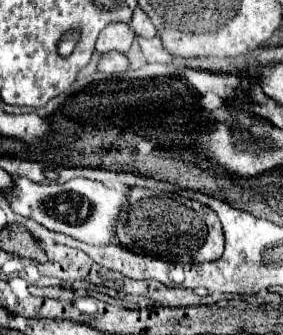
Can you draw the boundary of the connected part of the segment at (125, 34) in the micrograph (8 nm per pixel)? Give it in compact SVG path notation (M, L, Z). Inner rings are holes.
M108 24L98 40L96 40L96 52L98 54L104 54L104 52L110 52L110 50L116 50L116 52L128 52L128 48L132 46L134 42L134 36L132 34L132 28L128 24Z

